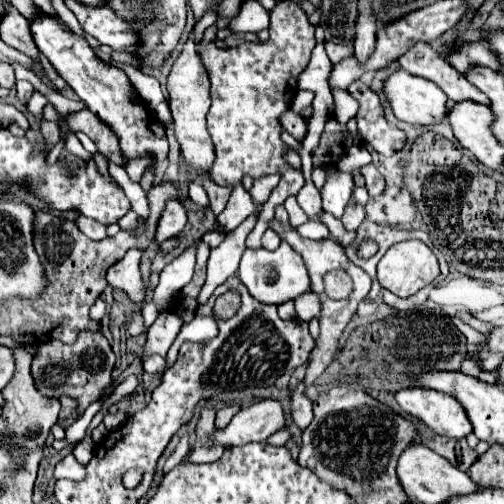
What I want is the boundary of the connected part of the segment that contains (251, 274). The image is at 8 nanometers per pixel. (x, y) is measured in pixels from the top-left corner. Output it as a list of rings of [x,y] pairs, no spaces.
[[[281,242],[281,246],[277,250],[251,250],[247,248],[241,256],[241,266],[235,274],[239,278],[239,282],[249,290],[249,294],[261,302],[261,304],[283,304],[289,300],[295,300],[297,296],[301,296],[311,284],[309,284],[309,274],[305,272],[305,262],[301,260],[301,256],[289,248],[289,244]]]

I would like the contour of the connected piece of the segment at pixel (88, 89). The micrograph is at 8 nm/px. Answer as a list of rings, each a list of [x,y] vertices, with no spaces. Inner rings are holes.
[[[47,14],[41,18],[41,22],[33,20],[31,32],[33,40],[37,42],[37,48],[49,58],[59,76],[75,90],[75,94],[87,104],[87,108],[93,114],[97,114],[107,126],[111,126],[111,130],[119,136],[121,150],[127,160],[153,152],[155,160],[151,162],[151,166],[157,166],[157,162],[167,158],[169,146],[167,146],[165,126],[147,110],[143,102],[133,100],[131,82],[125,76],[125,72],[97,60],[91,46],[81,36],[65,30],[61,24],[57,24],[55,18]]]

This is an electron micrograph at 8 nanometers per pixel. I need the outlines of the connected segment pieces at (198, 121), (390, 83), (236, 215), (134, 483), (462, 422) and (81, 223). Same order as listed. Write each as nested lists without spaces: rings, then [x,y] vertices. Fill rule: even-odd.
[[[189,38],[183,46],[181,56],[175,60],[171,74],[167,78],[167,92],[169,92],[169,108],[175,120],[175,138],[179,142],[179,150],[183,156],[183,162],[189,166],[189,170],[201,174],[209,172],[215,160],[215,146],[207,132],[205,116],[209,110],[209,76],[201,64],[199,52],[195,48],[193,38]]]
[[[397,70],[385,82],[385,94],[395,116],[409,124],[441,124],[451,110],[449,98],[437,84],[405,70]]]
[[[237,184],[229,202],[227,202],[227,208],[215,218],[213,226],[209,230],[221,230],[221,232],[231,232],[235,230],[249,214],[257,214],[259,212],[259,206],[253,202],[251,194],[241,186]]]
[[[135,468],[135,470],[129,470],[125,476],[123,476],[123,484],[125,484],[125,488],[137,488],[139,484],[141,484],[141,478],[143,476],[143,470],[139,470],[139,468]]]
[[[413,386],[395,394],[399,406],[409,414],[427,424],[433,432],[447,438],[465,438],[473,432],[465,408],[459,400],[449,394]]]
[[[80,214],[75,223],[83,234],[95,241],[100,241],[107,237],[106,226],[95,219]]]

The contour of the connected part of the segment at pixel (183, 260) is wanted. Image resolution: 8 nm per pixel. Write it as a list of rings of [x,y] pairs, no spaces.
[[[201,236],[195,238],[195,242],[189,248],[185,248],[175,260],[171,260],[163,268],[161,280],[153,294],[153,300],[157,300],[157,304],[165,304],[165,300],[169,300],[169,296],[177,294],[185,284],[191,282],[193,268],[195,268],[195,252],[197,252],[199,242],[201,242]]]

